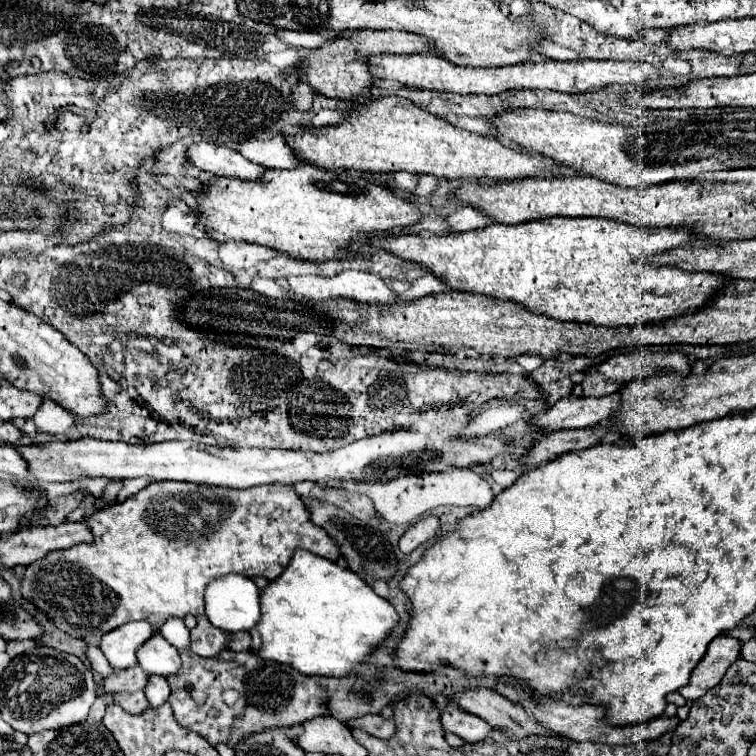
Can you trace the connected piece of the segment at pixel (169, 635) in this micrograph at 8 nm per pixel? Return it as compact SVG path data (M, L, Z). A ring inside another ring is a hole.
M168 619L162 629L160 629L160 635L168 639L168 643L172 643L178 651L190 647L190 631L186 629L184 621L182 619Z

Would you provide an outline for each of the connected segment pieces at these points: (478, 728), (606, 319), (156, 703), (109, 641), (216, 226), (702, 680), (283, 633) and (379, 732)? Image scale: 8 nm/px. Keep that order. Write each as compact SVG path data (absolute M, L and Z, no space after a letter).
M448 701L444 707L440 707L440 723L444 731L454 733L468 743L478 743L492 731L484 719L460 709L454 701Z
M546 217L546 219L536 219L536 221L528 221L528 223L518 223L518 225L486 225L474 231L466 231L466 233L448 233L448 235L398 235L398 237L372 237L370 245L384 249L404 261L412 261L418 263L420 267L426 267L434 277L438 277L442 283L446 283L448 289L452 291L462 291L462 293L478 293L478 295L488 295L494 299L504 299L504 301L512 301L518 303L522 307L526 307L530 313L538 313L538 315L546 315L546 317L554 317L558 321L580 321L580 323L592 323L592 325L604 325L604 327L620 327L620 325L638 325L638 323L648 323L648 321L662 321L662 319L670 319L670 315L682 315L682 311L694 311L694 307L702 307L702 303L706 303L706 299L710 299L710 295L714 295L714 287L718 287L718 283L726 283L728 279L722 279L720 275L706 275L706 273L688 273L688 271L678 271L676 267L646 267L646 263L642 267L634 267L634 259L638 257L646 257L652 253L662 253L670 247L676 247L678 243L688 243L690 239L694 239L694 235L690 235L690 231L682 231L682 227L678 229L638 229L638 227L630 227L626 223L616 223L610 219L596 219L596 217L582 217L582 219L572 219L572 217Z
M150 675L146 689L144 689L144 695L146 695L150 707L160 707L162 703L166 703L168 695L170 695L170 685L168 685L166 677Z
M134 621L126 623L110 633L104 633L100 639L100 649L106 655L110 667L116 671L128 669L136 665L136 649L154 635L150 623L146 621Z
M294 167L294 169L268 169L258 181L240 181L240 179L228 179L228 177L212 177L210 181L204 183L202 187L202 193L196 195L196 209L194 213L198 215L198 223L200 227L210 233L216 241L246 241L246 243L256 243L256 245L264 245L264 247L270 247L270 249L276 249L284 255L292 255L292 257L298 257L298 259L306 259L306 261L328 261L328 259L342 259L342 257L350 257L350 251L346 249L346 245L352 241L352 239L358 239L360 235L364 233L372 233L374 229L376 231L390 231L392 227L396 225L402 225L402 227L408 227L412 223L418 223L420 221L420 211L408 203L408 201L402 201L400 197L396 197L394 193L390 193L386 187L382 185L372 185L372 183L366 183L358 173L354 171L326 171L326 169L316 169L316 167Z
M718 635L708 645L706 655L698 663L698 667L692 673L692 679L688 687L682 687L678 693L684 699L698 699L706 691L710 691L714 685L718 685L726 673L726 669L740 657L740 641L728 635Z
M294 549L286 571L260 591L260 621L248 631L252 637L250 651L260 659L292 665L304 675L344 677L372 653L372 649L398 623L394 607L378 597L354 571L342 569L334 561L318 557L304 549Z
M364 715L364 717L352 719L352 721L348 721L348 727L362 729L374 737L380 737L380 739L390 739L396 733L394 719L384 719L380 715Z

